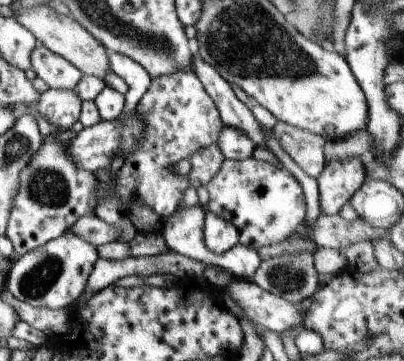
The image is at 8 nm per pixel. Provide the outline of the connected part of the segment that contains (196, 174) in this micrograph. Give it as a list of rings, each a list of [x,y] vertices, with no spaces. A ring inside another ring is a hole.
[[[209,145],[198,149],[189,157],[192,168],[187,176],[188,187],[200,188],[205,186],[220,171],[225,157],[217,145]]]

